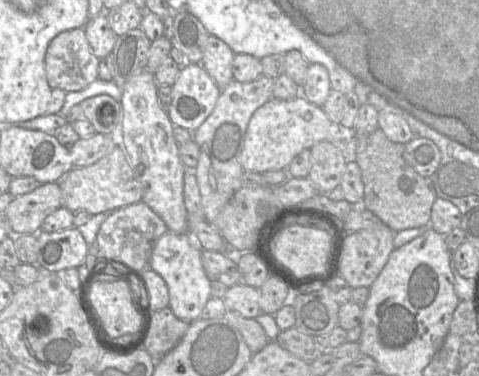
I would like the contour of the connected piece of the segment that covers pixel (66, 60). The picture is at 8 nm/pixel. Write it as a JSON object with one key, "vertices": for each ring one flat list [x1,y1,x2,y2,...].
{"vertices":[[84,28,70,29,59,33,50,41,44,58,49,86,65,92,80,91,96,80,99,63,100,59,90,49]]}

